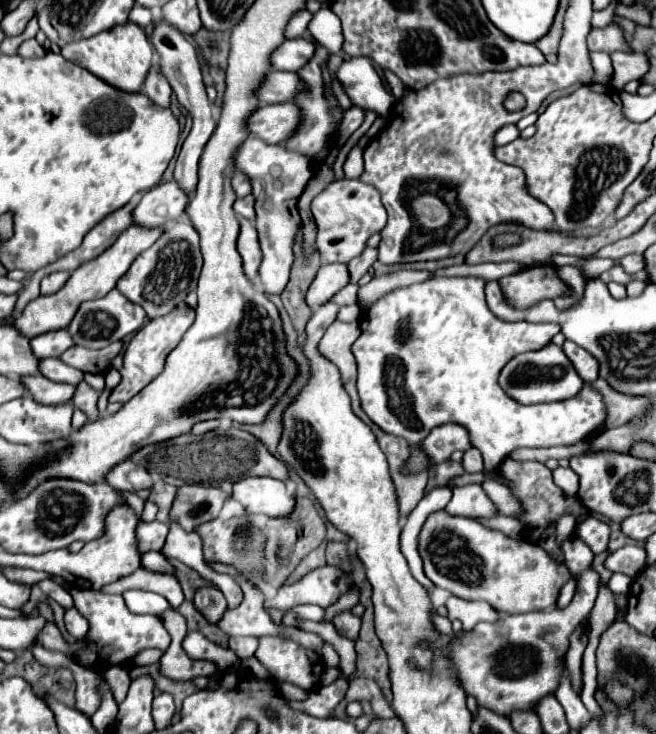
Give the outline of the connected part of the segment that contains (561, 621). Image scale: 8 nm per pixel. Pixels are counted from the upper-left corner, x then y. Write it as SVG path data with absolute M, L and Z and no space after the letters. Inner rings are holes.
M571 537L563 543L565 563L573 575L577 575L577 591L573 601L563 609L533 611L523 615L503 615L495 623L479 623L471 631L459 631L453 637L443 635L447 659L459 685L467 695L475 697L479 707L493 709L509 717L513 711L533 711L539 701L553 695L561 683L565 669L565 655L569 649L571 633L587 619L593 609L599 575L591 569L593 551L579 539Z

